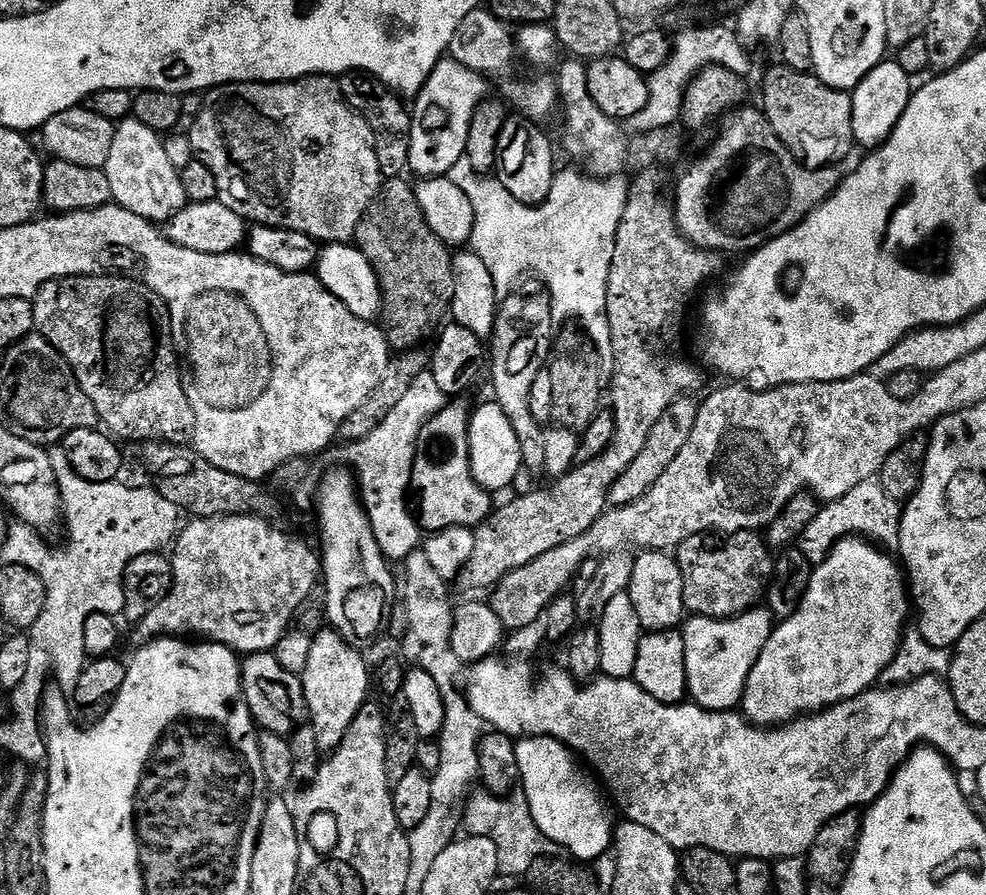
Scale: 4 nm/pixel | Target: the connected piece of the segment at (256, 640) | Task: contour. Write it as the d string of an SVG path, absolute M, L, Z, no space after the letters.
M216 516L206 517L204 519L193 519L193 524L185 523L182 531L177 535L174 541L174 549L176 553L171 553L172 561L172 589L167 598L162 602L158 602L158 606L154 606L154 610L150 610L150 614L146 614L146 618L142 618L139 624L135 625L137 641L147 642L150 640L159 640L162 636L171 636L173 638L203 638L205 641L214 644L225 644L227 648L231 648L237 654L251 654L253 652L272 652L276 644L284 633L289 631L290 625L293 623L293 616L298 606L302 605L303 599L316 585L322 576L322 560L316 552L304 540L299 540L296 536L291 536L288 532L276 528L275 523L264 520L260 516Z

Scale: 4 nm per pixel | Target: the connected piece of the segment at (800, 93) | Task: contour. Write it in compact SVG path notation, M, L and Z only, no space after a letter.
M783 62L777 65L777 68L770 69L764 76L764 104L762 103L764 117L770 122L774 134L778 134L778 138L792 151L793 156L809 168L839 165L839 160L846 159L856 144L851 95L826 86L826 82L822 82L812 72L799 72Z

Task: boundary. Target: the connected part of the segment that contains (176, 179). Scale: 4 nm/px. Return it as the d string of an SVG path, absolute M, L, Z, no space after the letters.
M134 118L116 124L114 146L110 146L110 158L106 158L103 170L106 178L110 178L113 201L147 220L167 222L186 203L180 169L166 158L161 133L150 130Z

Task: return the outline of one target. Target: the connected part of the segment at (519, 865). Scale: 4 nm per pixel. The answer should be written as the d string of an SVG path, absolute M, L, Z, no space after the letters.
M483 790L476 791L471 793L463 809L462 824L465 829L468 827L467 835L490 838L490 842L498 846L501 877L523 877L530 870L532 863L539 856L545 855L550 848L549 840L544 837L542 830L538 830L534 822L534 814L530 814L528 799L523 794L495 796Z

